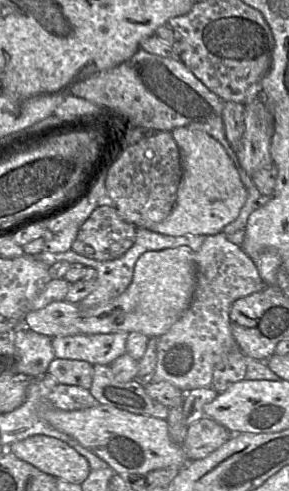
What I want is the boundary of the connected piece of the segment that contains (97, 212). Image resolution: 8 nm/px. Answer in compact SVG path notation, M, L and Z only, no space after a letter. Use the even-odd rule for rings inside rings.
M114 206L97 207L80 226L71 249L90 259L111 261L132 247L136 230L122 219Z

